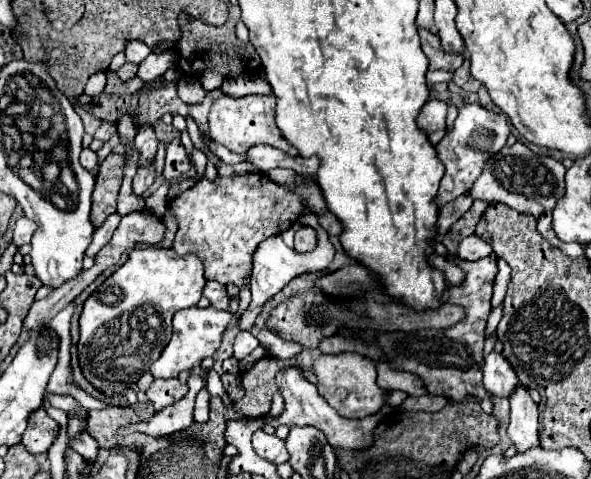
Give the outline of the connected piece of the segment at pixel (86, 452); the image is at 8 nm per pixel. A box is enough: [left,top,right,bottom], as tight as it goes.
[71,428,97,460]

